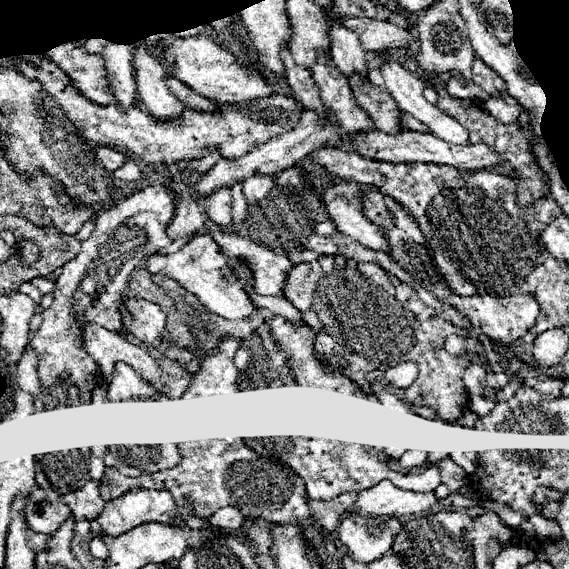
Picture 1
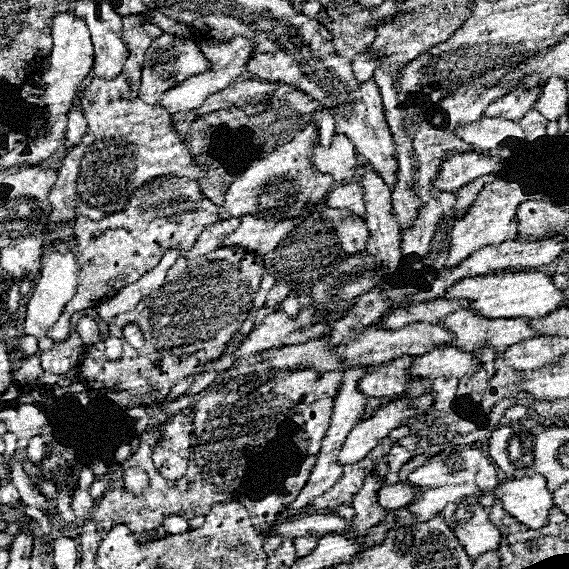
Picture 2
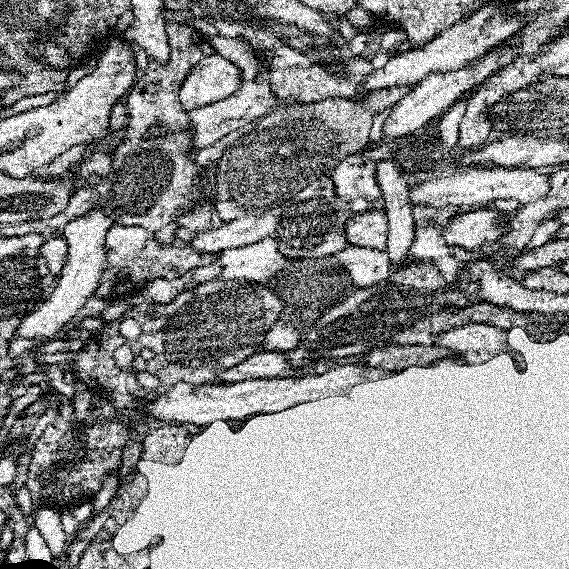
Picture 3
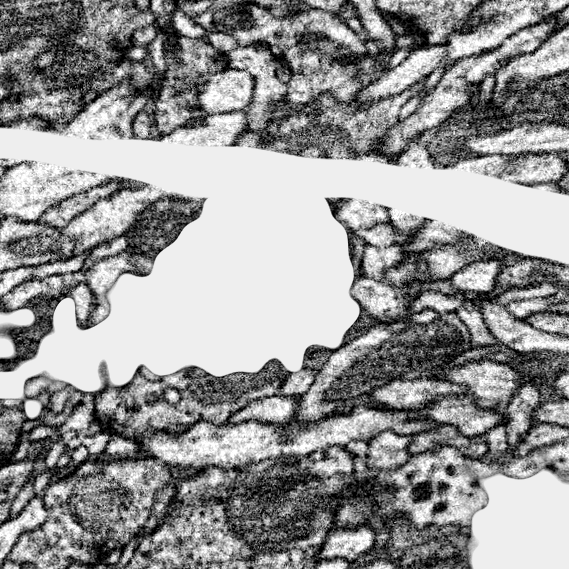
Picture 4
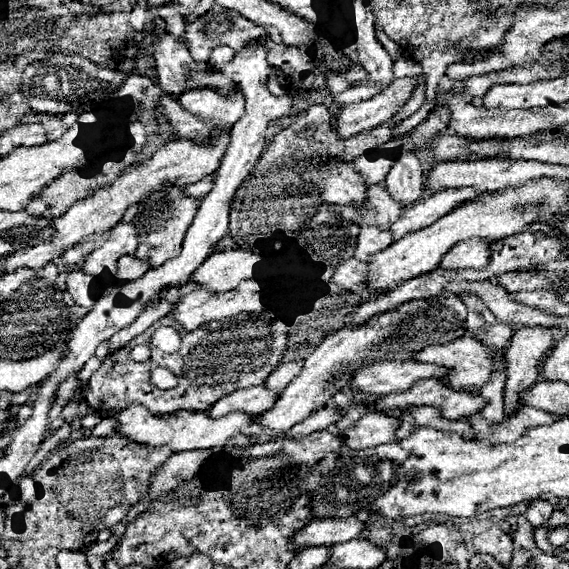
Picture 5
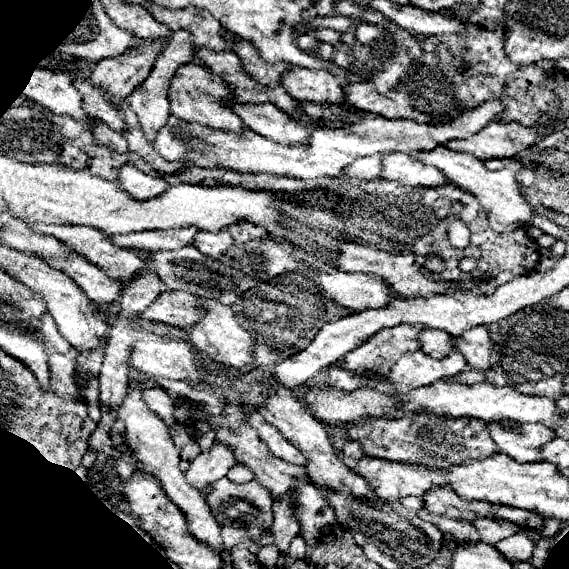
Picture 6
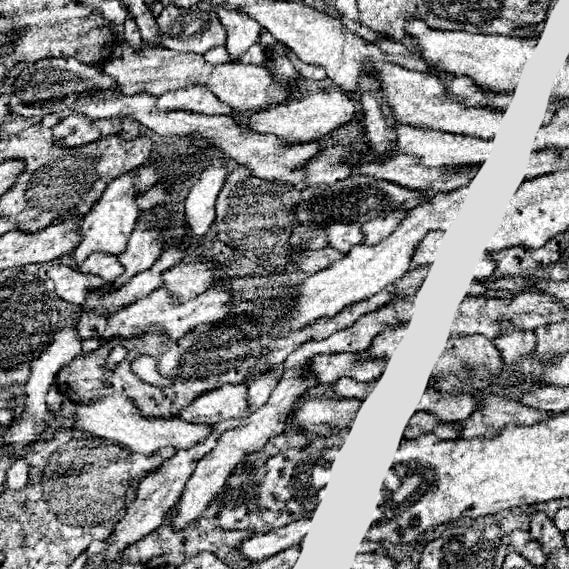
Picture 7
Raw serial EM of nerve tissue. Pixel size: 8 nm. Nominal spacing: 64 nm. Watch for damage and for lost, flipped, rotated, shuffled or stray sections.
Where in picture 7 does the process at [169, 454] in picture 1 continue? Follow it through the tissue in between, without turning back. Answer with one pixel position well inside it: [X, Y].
[199, 99]

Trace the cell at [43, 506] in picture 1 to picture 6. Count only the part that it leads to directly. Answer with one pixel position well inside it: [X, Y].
[245, 563]

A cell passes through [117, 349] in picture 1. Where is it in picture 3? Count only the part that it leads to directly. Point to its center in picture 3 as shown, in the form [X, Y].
[255, 99]

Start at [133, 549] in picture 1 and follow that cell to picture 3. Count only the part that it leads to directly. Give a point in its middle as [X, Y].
[81, 118]

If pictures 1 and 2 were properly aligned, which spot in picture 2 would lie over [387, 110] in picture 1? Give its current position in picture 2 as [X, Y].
[395, 386]

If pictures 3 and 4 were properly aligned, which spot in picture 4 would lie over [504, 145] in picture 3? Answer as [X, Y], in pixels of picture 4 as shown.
[531, 131]

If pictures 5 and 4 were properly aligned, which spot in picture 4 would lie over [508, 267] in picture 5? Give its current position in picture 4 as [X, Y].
[507, 292]

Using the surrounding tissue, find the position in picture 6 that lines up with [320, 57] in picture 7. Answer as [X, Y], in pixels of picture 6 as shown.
[148, 412]

